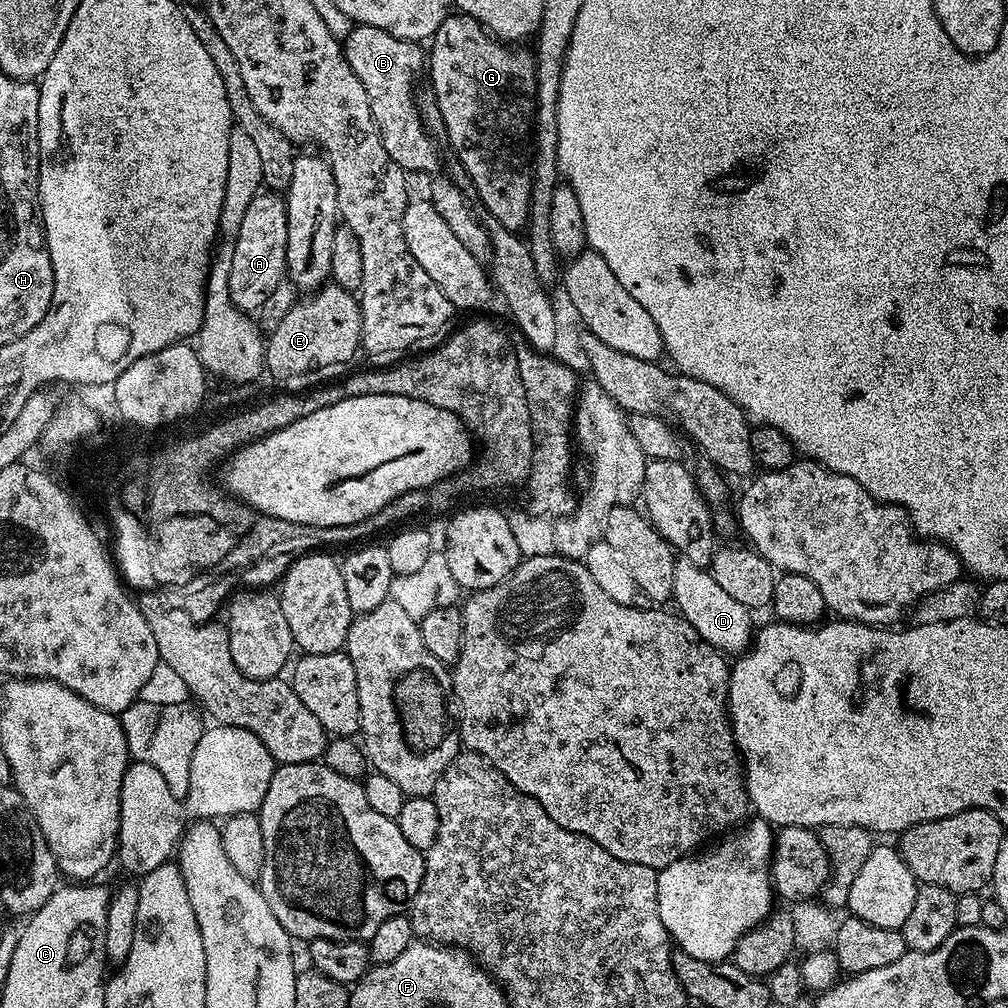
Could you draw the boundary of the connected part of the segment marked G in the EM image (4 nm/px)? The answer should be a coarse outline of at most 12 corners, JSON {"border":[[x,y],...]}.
{"border":[[449,14],[426,56],[484,212],[532,210],[536,57]]}

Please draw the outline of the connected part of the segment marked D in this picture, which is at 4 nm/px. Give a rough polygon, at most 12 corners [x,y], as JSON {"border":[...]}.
{"border":[[677,559],[675,611],[722,654],[748,650],[751,609]]}

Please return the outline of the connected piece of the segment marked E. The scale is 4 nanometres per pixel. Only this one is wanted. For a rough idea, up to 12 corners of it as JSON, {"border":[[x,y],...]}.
{"border":[[334,283],[267,333],[264,367],[303,393],[361,351],[359,299]]}

